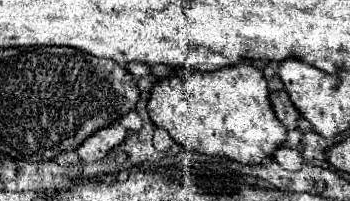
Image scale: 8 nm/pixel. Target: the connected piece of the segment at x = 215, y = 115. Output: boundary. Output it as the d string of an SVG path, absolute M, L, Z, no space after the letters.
M240 63L232 67L224 67L212 73L202 71L184 71L184 79L174 73L168 79L162 79L152 87L148 113L156 127L162 127L170 133L170 137L180 143L186 151L210 155L210 157L226 157L244 165L258 165L266 159L272 159L276 149L286 141L286 127L274 115L272 103L268 99L270 91L266 79L258 67L252 63Z

